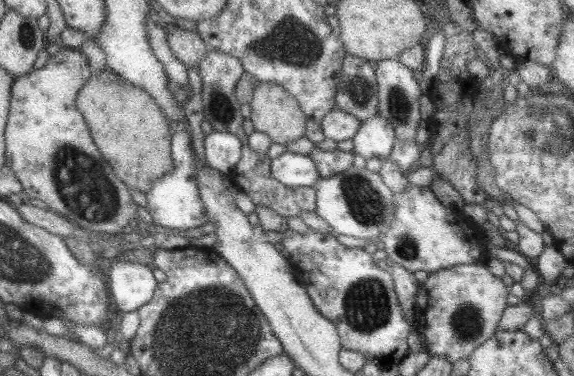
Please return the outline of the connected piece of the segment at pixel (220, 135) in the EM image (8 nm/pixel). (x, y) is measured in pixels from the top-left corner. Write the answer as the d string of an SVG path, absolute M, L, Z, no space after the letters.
M214 131L204 139L208 167L222 175L230 175L241 159L244 144L238 136L230 132Z

